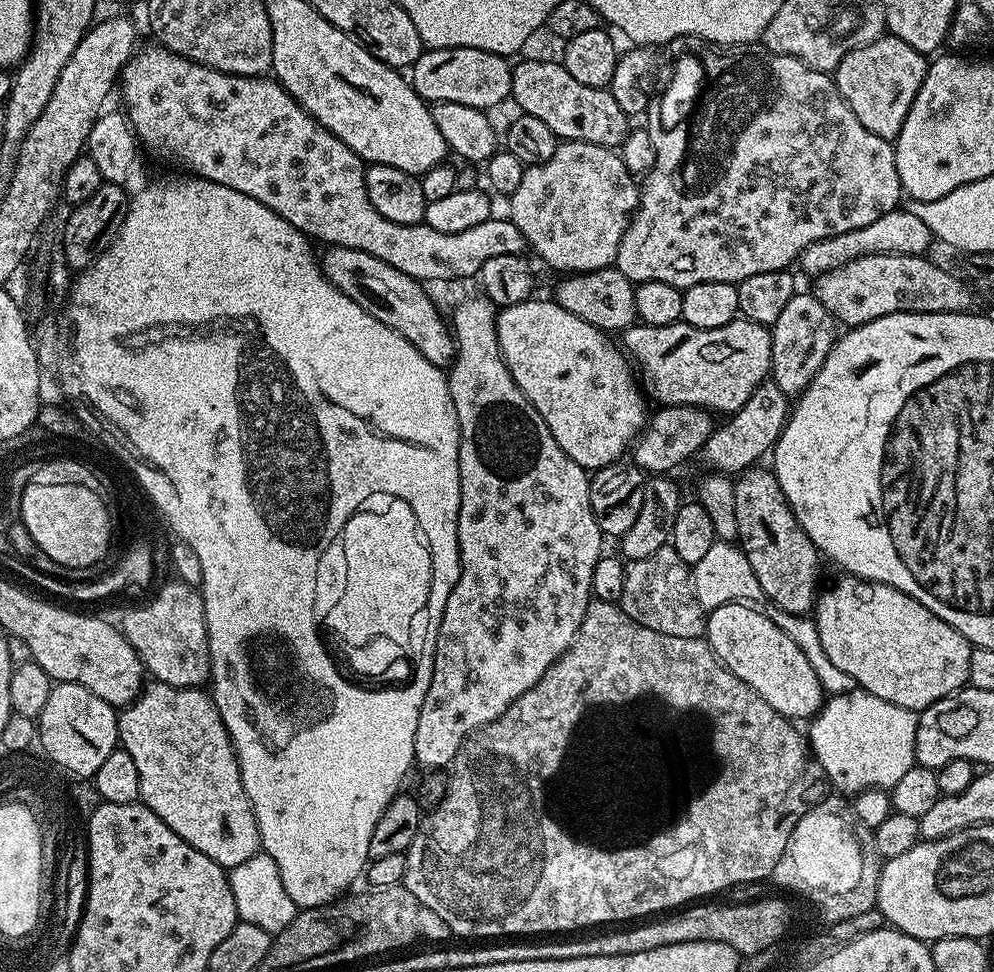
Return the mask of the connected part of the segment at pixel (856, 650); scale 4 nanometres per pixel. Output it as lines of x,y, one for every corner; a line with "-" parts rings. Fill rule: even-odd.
847,574
841,575
839,578
841,580
837,584
830,585
825,592
823,589
817,595
814,605
814,621
818,638
821,639
821,646
826,652
827,657
843,673
850,674
850,677
854,678
856,685
863,689
863,691
874,694
886,702
894,702
894,706
906,707
911,711
919,713
921,710
930,707
932,703
936,703
940,699
946,699
947,696
954,695
968,684
970,654
972,653
973,645
968,643
967,638
961,632
954,630
954,626
942,622
942,618
938,618
938,614
926,610
926,606
922,606
922,602
918,602
910,594
902,594
902,590
898,590
894,586
886,586
882,582
874,582
873,580
859,580
858,577

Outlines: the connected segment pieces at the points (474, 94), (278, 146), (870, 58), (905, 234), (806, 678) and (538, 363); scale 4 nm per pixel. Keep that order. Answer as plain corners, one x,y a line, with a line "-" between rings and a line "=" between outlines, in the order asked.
429,48
412,63
410,83
425,102
458,102
462,106
493,110
511,97
512,70
513,65
505,57
486,50
=
159,42
151,43
146,45
145,48
143,45
139,50
133,52
132,57
124,63
124,71
120,73
118,81
118,92
124,95
123,111
127,115
128,123
131,124
133,132
136,133
137,141
143,147
145,144
150,151
157,152
160,156
169,156
170,159
177,160
180,164
185,164
192,171
189,173
195,174
199,179
213,180
215,184
230,186
242,194
250,194
250,198
262,202
270,210
274,210
274,214
286,218
286,222
290,222
290,226
294,226
300,232
303,232
305,236
316,242
321,240
321,245
362,250
366,254
374,254
374,258
382,258
382,262
394,266
394,270
402,270
402,274
406,274
410,278
421,282
429,282
428,280
464,280
467,276
476,278
479,277
482,266
486,263
486,258
498,258
502,254
519,256
525,251
524,235
520,233
518,226
514,226
514,222
510,218
503,218
504,220
493,218
480,223
479,226
470,226
470,230
458,230
458,234
442,234
442,230
434,230
429,224
425,223
399,224
398,222
390,222
390,218
382,218
382,214
378,214
378,210
374,210
374,205
370,202
370,194
366,194
366,186
364,185
365,161
361,160
358,154
354,154
354,150
350,150
350,146
346,146
346,142
342,142
342,138
330,134
330,130
322,127
280,85
279,80
269,78
267,75
235,76
230,73
222,73
214,68
208,68
206,65
199,64
198,61
188,60
184,56
179,56
178,53
170,51
170,49
165,48
=
885,34
866,46
850,50
850,54
838,62
834,79
842,98
850,110
854,110
854,118
858,118
870,134
892,142
902,130
906,114
910,114
910,106
926,78
928,66
925,53
914,50
914,46
906,46
902,38
=
897,206
893,212
882,214
882,218
874,218
870,226
862,226
858,230
846,230
846,234
834,234
830,238
822,238
806,250
802,250
798,259
798,268
801,268
809,278
820,276
824,272
834,270
854,258
866,254
902,254
903,256
923,256
934,244
934,237
926,222
918,218
907,207
=
727,604
711,609
706,616
706,639
712,652
725,668
737,676
746,686
750,686
778,714
787,716
793,722
807,721
816,715
824,707
826,693
816,676
814,669
810,666
810,661
803,654
798,645
790,639
790,636
780,629
772,621
771,615
767,611
751,604
=
555,299
523,300
509,308
502,308
496,314
498,330
498,346
502,350
502,358
514,378
514,382
526,394
526,398
542,414
542,422
554,434
554,442
562,446
562,450
578,466
586,470
605,468
617,463
620,456
631,449
650,415
644,409
645,393
638,383
637,373
630,363
629,357
619,347
611,344
609,333
590,326
590,322
582,322
582,318
574,318
570,310
562,310

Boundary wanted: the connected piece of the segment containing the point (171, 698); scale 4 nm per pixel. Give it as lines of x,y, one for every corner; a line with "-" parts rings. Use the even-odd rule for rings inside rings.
159,682
145,683
136,701
119,713
118,744
130,758
134,758
140,800
158,814
182,842
190,842
194,850
202,850
206,858
214,858
214,862
226,870
238,866
238,862
246,862
246,858
254,858
254,854
261,851
258,822
242,786
240,763
232,739
222,722
222,714
218,714
218,706
203,687
179,688

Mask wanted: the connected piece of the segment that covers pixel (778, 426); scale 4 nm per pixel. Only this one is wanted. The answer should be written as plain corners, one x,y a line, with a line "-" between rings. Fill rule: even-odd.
765,382
759,384
754,390
754,394
750,394
742,407
736,412
731,413
727,417
725,424
721,423
710,434
710,438
704,443
702,449
702,457
709,464
711,471
716,474
739,474
755,465
759,456
767,457
772,449
776,446
776,439
782,434
784,423
788,421
788,413
790,411
790,397
782,392
773,382

